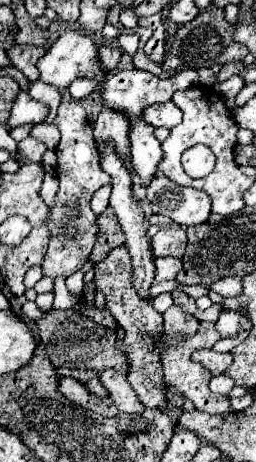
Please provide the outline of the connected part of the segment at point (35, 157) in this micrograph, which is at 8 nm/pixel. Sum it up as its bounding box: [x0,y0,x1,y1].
[18,137,46,163]

